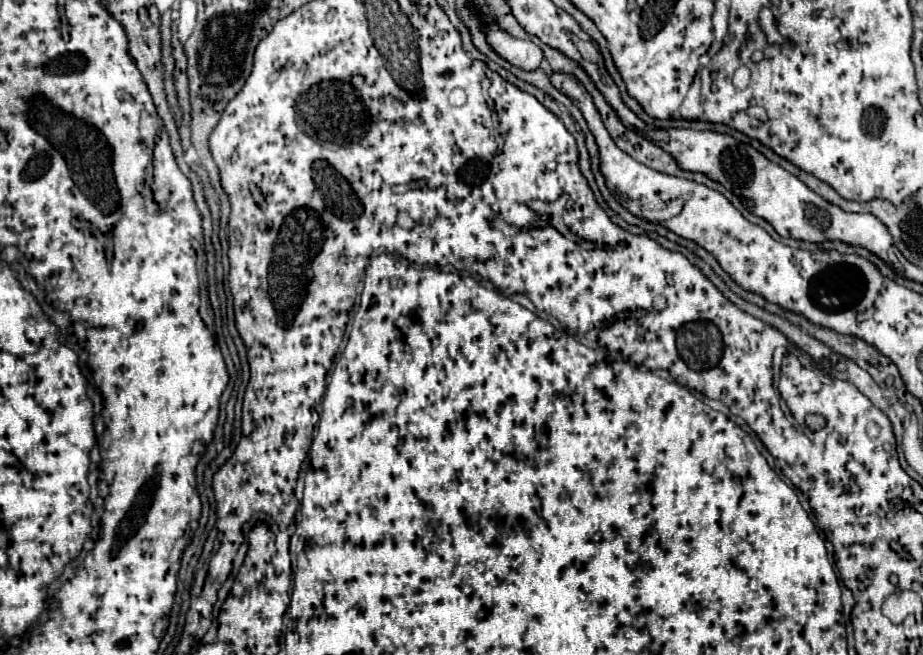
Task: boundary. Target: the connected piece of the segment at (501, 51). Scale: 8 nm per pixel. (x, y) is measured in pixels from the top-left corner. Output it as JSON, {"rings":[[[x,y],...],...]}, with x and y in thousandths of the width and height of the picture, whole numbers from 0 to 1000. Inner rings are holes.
{"rings":[[[536,40],[530,49],[528,61],[541,85],[545,85],[549,95],[554,95],[556,101],[562,101],[567,107],[582,107],[584,95],[588,92],[588,79],[582,67],[577,67],[575,61],[554,58]]]}

